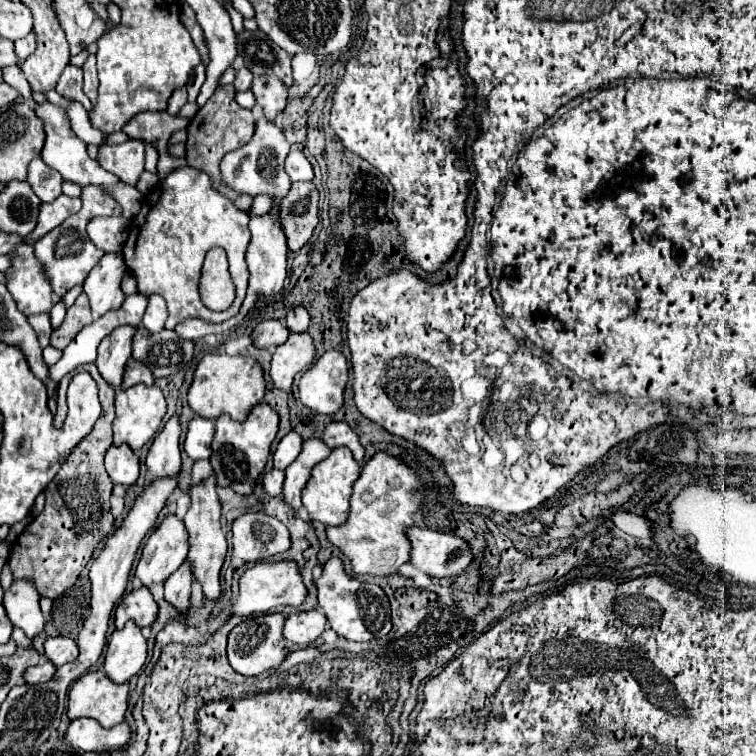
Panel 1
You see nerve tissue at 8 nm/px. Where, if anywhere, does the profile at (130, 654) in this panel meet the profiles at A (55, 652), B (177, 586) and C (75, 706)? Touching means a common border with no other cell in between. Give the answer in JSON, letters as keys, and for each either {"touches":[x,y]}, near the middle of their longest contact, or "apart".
{"A":"apart","B":"apart","C":{"touches":[111,680]}}

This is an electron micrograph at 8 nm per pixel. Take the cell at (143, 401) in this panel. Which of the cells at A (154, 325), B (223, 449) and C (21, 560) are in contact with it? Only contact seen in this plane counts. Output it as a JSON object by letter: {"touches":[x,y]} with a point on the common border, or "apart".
{"A":"apart","B":"apart","C":{"touches":[114,409]}}

